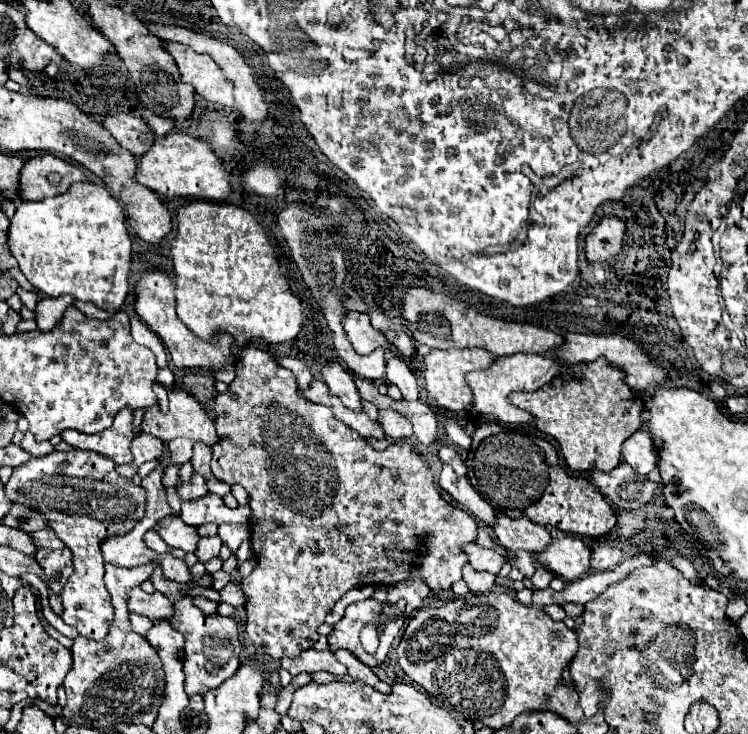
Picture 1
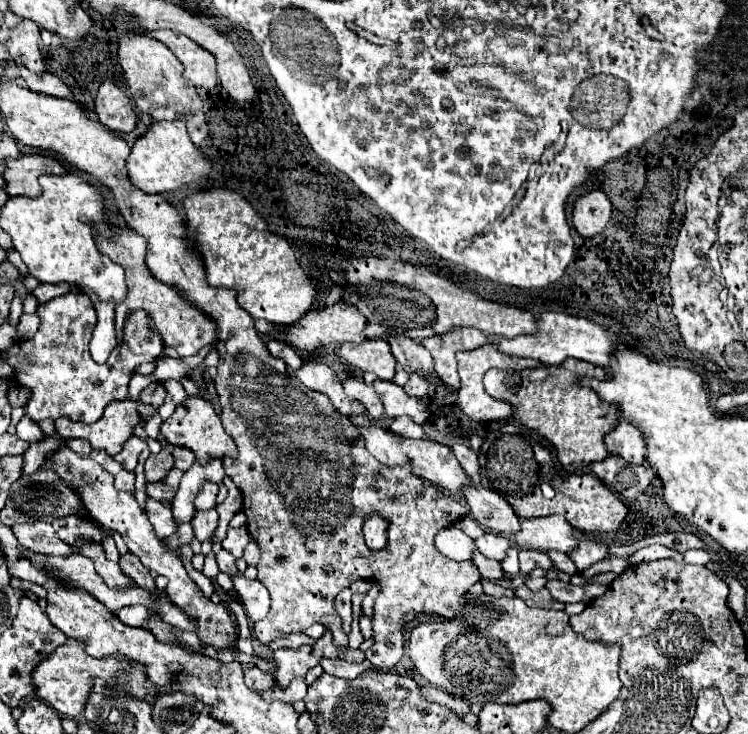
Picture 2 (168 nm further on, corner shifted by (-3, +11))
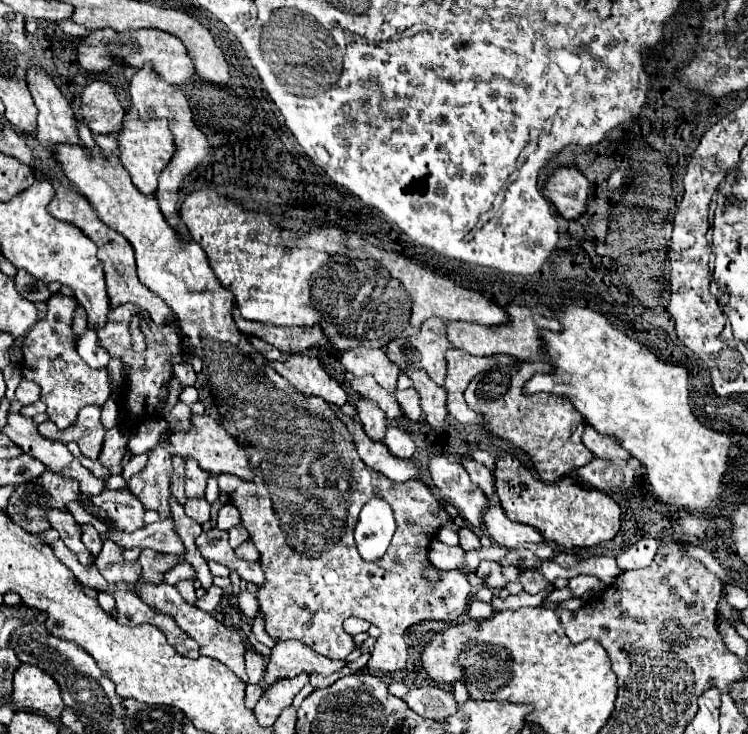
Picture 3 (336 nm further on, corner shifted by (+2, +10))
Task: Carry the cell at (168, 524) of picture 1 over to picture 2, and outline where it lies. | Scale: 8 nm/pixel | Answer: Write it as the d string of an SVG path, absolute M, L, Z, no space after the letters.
M147 498L145 500L145 514L147 514L153 530L157 532L157 536L167 538L167 536L171 536L177 530L177 524L173 520L171 510L165 508L161 502L157 502L153 498Z

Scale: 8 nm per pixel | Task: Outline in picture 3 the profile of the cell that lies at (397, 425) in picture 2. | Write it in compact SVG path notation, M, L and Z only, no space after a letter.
M388 427L386 437L384 437L386 447L392 451L392 455L400 457L400 459L410 459L414 455L414 441L410 437L408 431L400 429L400 427Z

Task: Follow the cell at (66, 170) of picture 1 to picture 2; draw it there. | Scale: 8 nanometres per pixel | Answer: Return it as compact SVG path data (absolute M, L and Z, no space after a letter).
M41 154L9 158L5 160L5 172L3 172L5 190L9 196L37 198L41 196L41 186L37 178L41 174L63 174L63 172L65 172L65 166Z

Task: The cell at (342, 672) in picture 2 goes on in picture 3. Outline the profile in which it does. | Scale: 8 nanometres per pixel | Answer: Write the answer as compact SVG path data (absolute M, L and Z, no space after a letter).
M344 667L344 669L340 669L340 671L336 671L336 673L332 673L332 675L328 675L328 677L324 677L324 675L310 675L310 685L314 687L314 689L318 689L318 687L328 687L328 685L332 685L334 681L338 681L340 677L344 677L344 675L350 675L350 673L354 673L350 667Z

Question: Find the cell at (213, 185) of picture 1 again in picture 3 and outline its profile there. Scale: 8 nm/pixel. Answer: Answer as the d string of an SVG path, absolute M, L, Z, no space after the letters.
M134 119L134 121L124 121L124 129L118 133L118 151L120 151L120 161L130 173L130 179L136 185L136 189L144 195L154 195L160 173L174 157L176 143L166 119L152 119L152 121Z

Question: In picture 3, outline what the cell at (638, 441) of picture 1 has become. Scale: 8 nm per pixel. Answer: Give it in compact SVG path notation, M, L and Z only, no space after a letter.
M592 427L584 429L582 435L582 443L594 453L594 457L602 457L602 459L630 459L632 455L622 447L620 441L616 441L616 437L612 435L602 435Z

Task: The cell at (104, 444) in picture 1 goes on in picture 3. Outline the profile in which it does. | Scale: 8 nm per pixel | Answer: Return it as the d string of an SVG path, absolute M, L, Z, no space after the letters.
M88 405L78 413L78 419L64 431L60 431L52 421L44 421L38 425L40 433L44 437L60 441L60 443L70 443L76 441L82 453L90 459L98 459L106 435L106 427L100 421L100 407Z

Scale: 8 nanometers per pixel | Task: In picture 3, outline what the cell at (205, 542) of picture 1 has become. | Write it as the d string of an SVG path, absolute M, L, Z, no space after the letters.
M204 497L202 499L188 499L184 505L184 511L190 519L194 519L200 525L204 525L210 519L210 503Z

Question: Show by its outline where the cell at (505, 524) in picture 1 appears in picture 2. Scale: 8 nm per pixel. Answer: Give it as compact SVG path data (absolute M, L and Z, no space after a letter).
M471 480L463 488L463 498L471 508L473 518L489 532L503 536L513 536L519 532L519 518L499 492Z

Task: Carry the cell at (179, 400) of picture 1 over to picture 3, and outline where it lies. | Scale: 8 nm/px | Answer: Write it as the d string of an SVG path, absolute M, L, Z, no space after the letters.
M192 415L188 431L172 431L168 435L168 443L172 447L170 449L172 453L176 453L184 459L196 459L200 469L204 469L212 475L232 473L242 479L252 479L252 469L248 465L248 457L246 457L244 449L240 449L238 443L234 441L234 437L230 437L226 433L226 429L208 415Z

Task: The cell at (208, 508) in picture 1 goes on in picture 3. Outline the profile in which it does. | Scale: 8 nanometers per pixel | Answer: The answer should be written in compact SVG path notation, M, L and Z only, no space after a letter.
M188 459L186 461L186 497L204 497L206 493L206 483L208 483L208 473L204 473L196 461Z

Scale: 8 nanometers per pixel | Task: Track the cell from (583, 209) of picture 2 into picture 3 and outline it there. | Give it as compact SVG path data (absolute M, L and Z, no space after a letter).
M564 167L550 175L544 187L544 195L556 205L560 215L568 221L576 221L586 213L590 193L588 179L576 167Z

